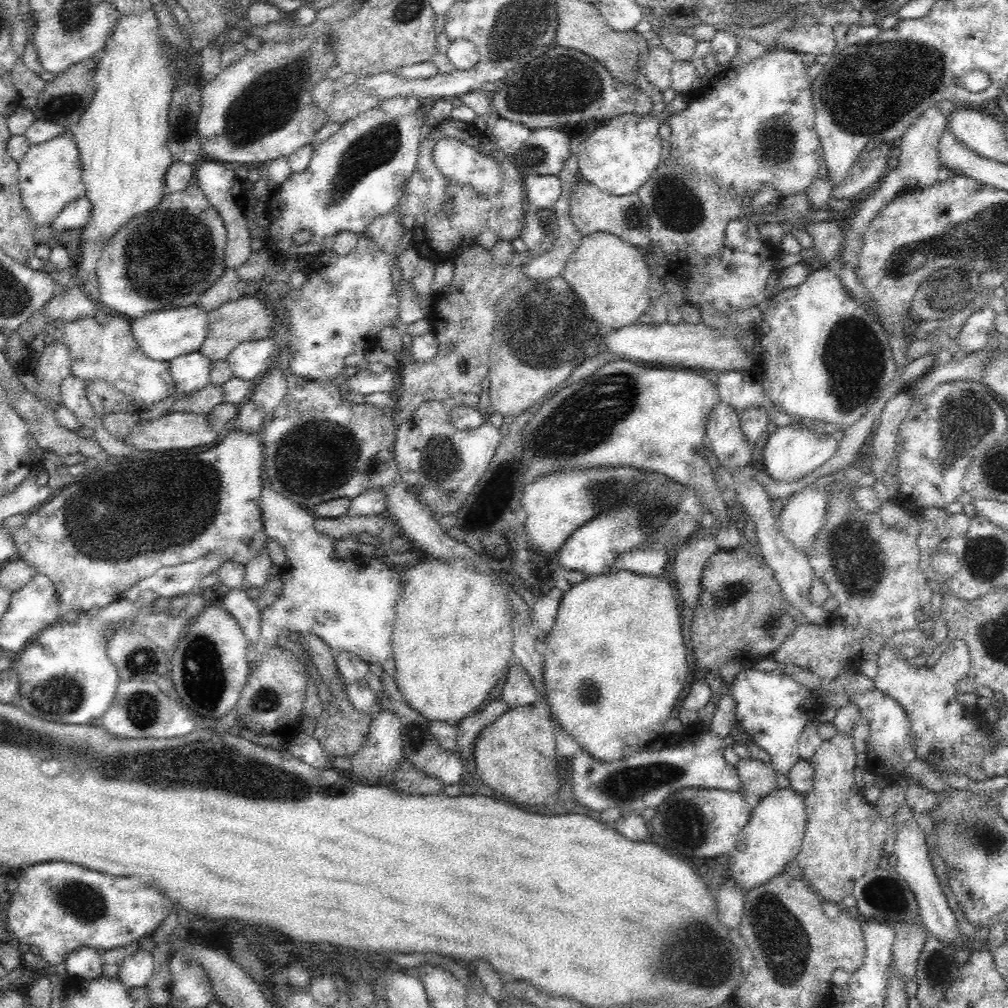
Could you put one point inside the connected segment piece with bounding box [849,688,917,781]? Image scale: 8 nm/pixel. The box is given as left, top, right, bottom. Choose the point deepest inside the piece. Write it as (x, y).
(890, 748)

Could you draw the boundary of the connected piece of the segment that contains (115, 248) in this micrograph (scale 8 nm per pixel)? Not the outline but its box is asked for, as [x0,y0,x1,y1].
[95,183,227,319]

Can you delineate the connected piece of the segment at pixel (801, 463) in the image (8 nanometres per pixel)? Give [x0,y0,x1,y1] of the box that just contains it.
[764,424,839,482]

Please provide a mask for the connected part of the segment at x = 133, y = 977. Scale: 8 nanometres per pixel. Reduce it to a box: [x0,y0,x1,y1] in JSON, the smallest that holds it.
[119,949,154,988]

